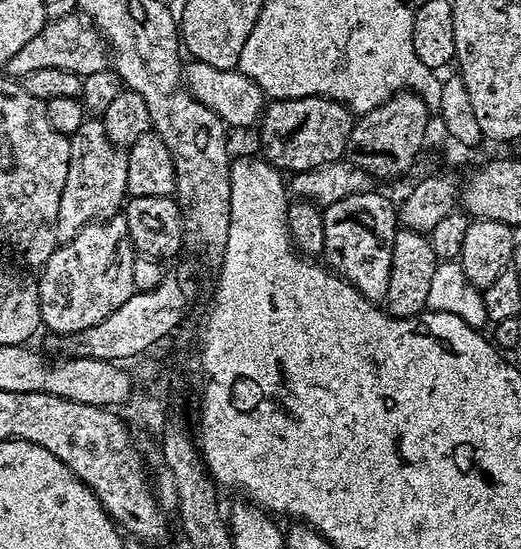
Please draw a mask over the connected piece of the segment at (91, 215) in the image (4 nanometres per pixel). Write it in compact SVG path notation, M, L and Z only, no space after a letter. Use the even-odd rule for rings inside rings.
M86 118L71 136L70 166L66 170L66 186L58 202L57 245L70 242L86 226L110 220L123 209L128 196L126 166L128 153L106 138L103 119Z

